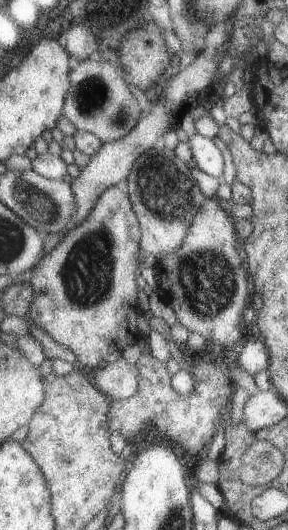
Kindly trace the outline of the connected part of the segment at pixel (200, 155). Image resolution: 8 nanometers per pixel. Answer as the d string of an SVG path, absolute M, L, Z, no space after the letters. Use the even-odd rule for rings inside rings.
M198 132L188 141L197 167L218 180L221 179L225 172L225 158L223 158L223 152L219 150L219 146L213 142L211 137L200 135Z

